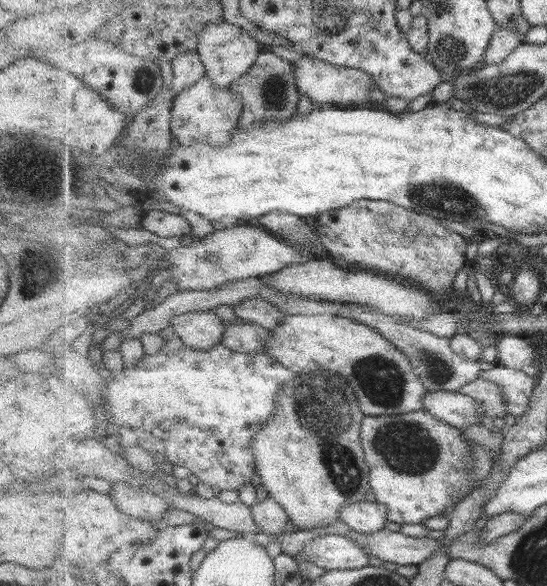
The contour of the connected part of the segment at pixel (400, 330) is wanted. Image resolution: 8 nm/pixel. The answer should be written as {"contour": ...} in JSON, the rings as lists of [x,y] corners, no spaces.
{"contour":[[[345,305],[344,312],[354,321],[374,328],[379,334],[385,336],[393,346],[404,352],[418,379],[422,380],[422,383],[431,391],[458,392],[465,383],[474,381],[480,376],[482,370],[479,366],[479,360],[476,358],[475,361],[475,358],[467,359],[455,354],[451,350],[451,340],[449,338],[440,337],[432,332],[402,323],[395,316],[386,313],[371,313],[359,305]]]}

